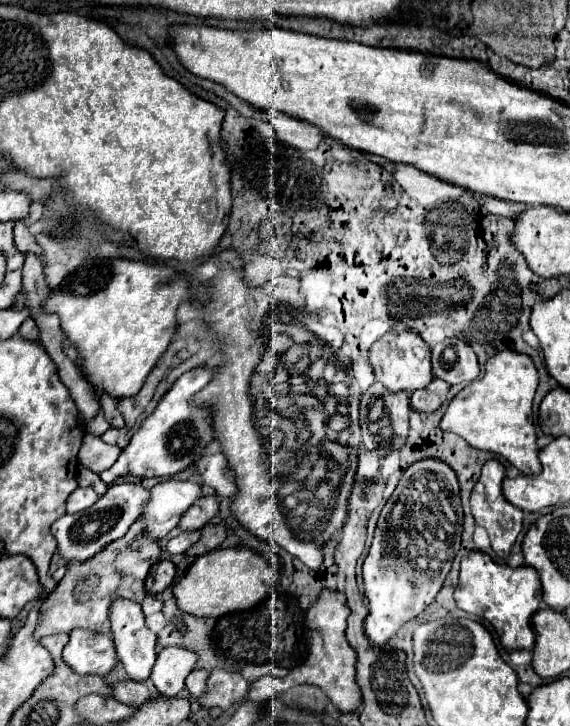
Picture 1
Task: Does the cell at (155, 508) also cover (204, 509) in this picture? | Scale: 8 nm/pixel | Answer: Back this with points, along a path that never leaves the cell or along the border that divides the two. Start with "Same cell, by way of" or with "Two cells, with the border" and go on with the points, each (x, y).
Two cells, with the border (178, 530), (181, 516), (206, 493)

